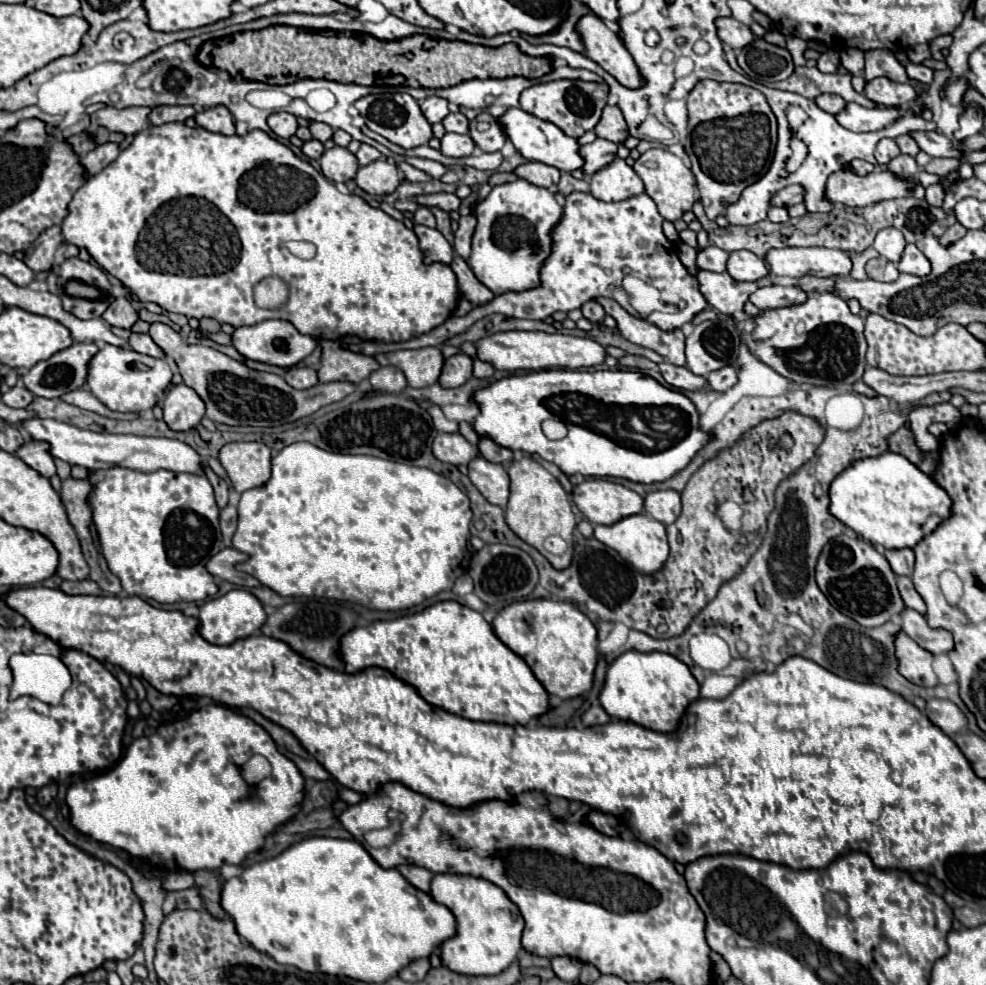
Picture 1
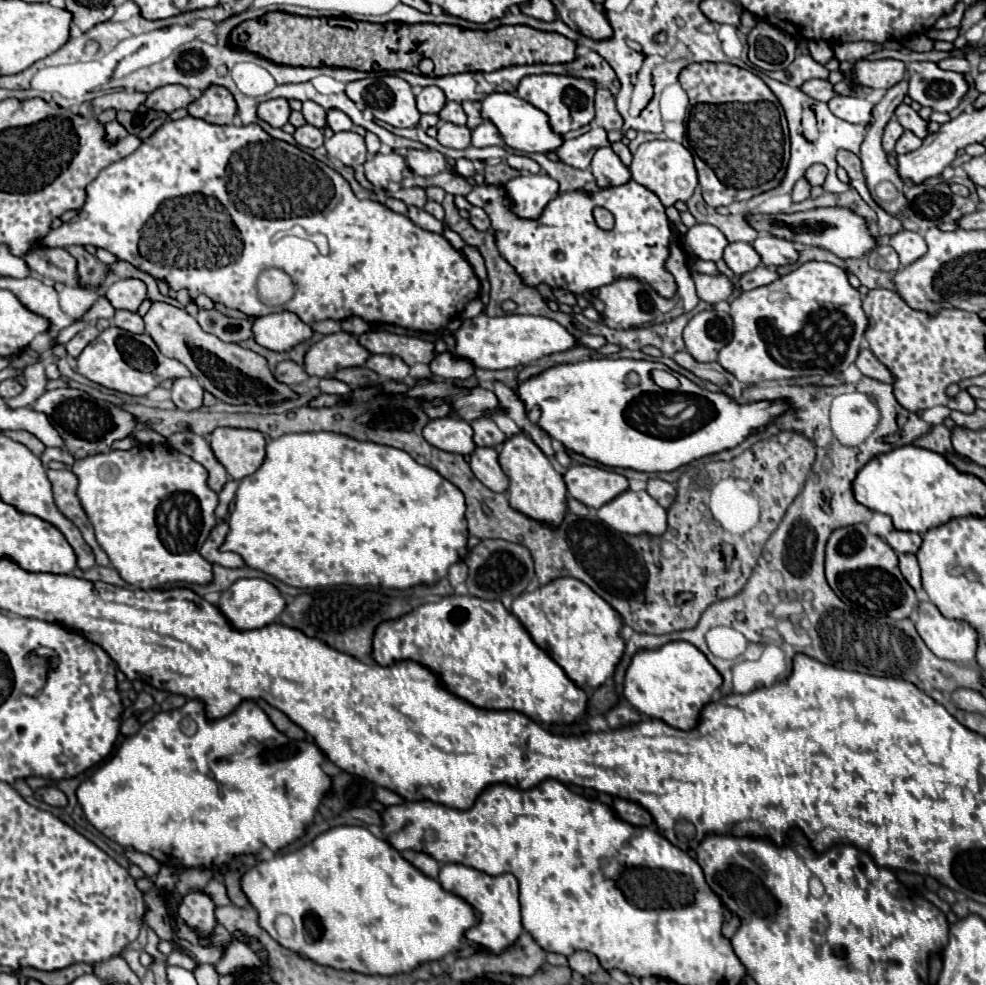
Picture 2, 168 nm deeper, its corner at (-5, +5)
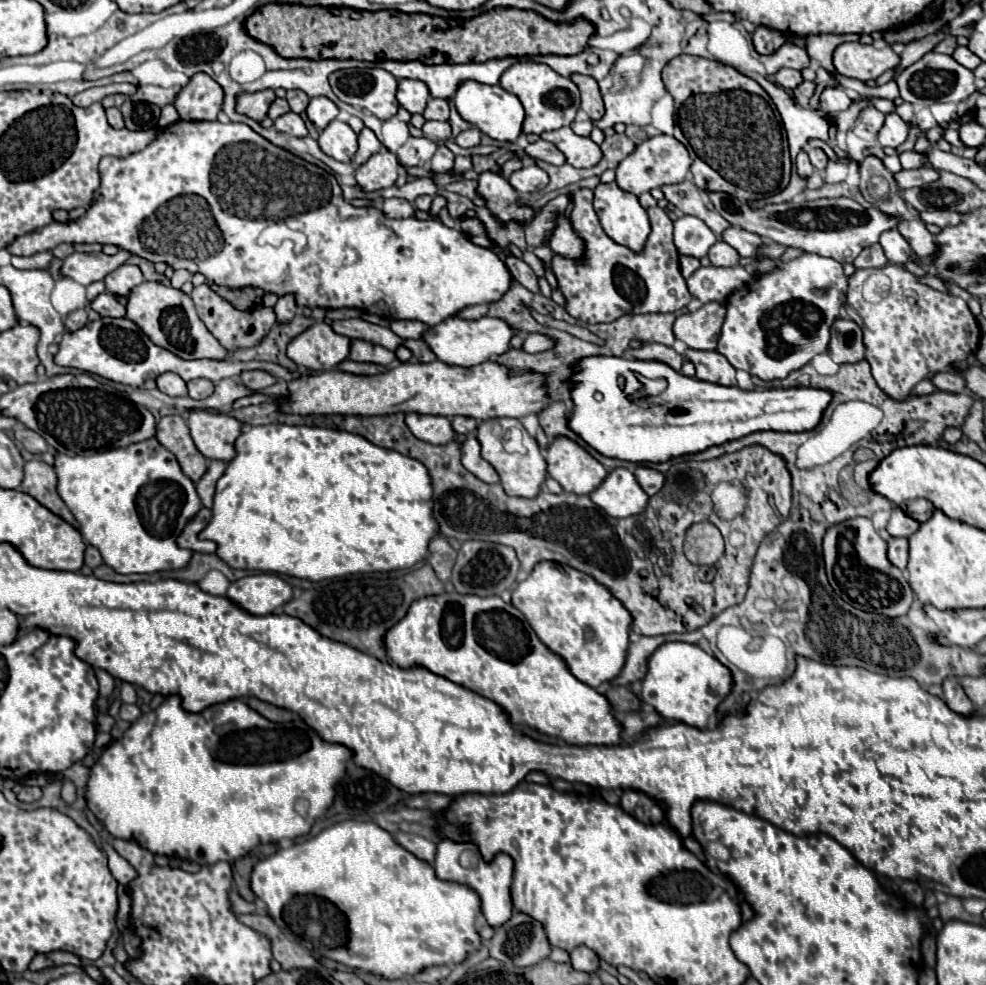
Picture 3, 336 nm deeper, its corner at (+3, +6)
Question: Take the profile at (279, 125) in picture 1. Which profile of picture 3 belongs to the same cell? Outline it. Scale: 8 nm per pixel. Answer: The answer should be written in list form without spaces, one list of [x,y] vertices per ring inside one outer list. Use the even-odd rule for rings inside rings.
[[[272,89],[256,91],[256,93],[240,93],[236,97],[236,111],[252,117],[254,121],[262,121],[268,117],[268,109],[274,103],[276,95]]]

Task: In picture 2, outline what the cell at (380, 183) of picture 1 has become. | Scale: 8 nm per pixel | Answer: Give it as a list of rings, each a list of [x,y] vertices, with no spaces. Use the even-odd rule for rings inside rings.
[[[390,152],[388,156],[376,154],[364,162],[364,174],[376,188],[388,188],[392,182],[400,182],[406,172],[404,156]]]

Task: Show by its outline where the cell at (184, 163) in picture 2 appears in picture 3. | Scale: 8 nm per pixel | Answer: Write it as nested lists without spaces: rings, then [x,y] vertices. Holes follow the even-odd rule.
[[[180,119],[180,121],[160,129],[156,139],[148,147],[144,147],[142,151],[132,153],[128,157],[104,157],[100,161],[100,187],[94,191],[94,199],[92,199],[90,207],[86,209],[86,213],[80,219],[70,219],[68,223],[56,223],[54,221],[48,227],[40,227],[36,231],[16,239],[16,243],[12,243],[12,247],[8,247],[8,251],[12,255],[36,255],[36,253],[42,253],[42,251],[50,251],[60,243],[70,243],[70,245],[76,245],[76,243],[116,245],[118,249],[124,249],[132,255],[148,259],[150,263],[166,263],[174,271],[186,269],[192,275],[202,273],[212,283],[224,285],[232,291],[246,289],[246,287],[258,287],[266,295],[276,293],[278,297],[284,297],[284,295],[290,293],[290,295],[296,295],[296,305],[298,307],[310,307],[310,309],[316,309],[316,307],[322,307],[322,309],[354,307],[354,309],[362,309],[362,311],[368,311],[368,313],[376,313],[382,307],[382,317],[384,319],[422,321],[430,327],[444,321],[444,319],[448,319],[448,317],[452,317],[452,315],[456,315],[464,307],[478,305],[478,303],[492,303],[492,301],[500,299],[510,287],[508,269],[504,267],[504,263],[490,249],[474,245],[472,241],[464,239],[464,235],[460,231],[448,229],[440,221],[420,221],[416,217],[412,217],[412,219],[388,219],[380,209],[354,207],[354,205],[346,203],[344,197],[342,197],[342,189],[340,189],[340,185],[338,185],[338,181],[332,173],[328,173],[328,171],[320,169],[318,165],[312,165],[312,163],[292,155],[290,151],[286,151],[282,147],[276,147],[274,143],[266,141],[262,135],[258,135],[256,131],[252,131],[244,123],[226,123],[226,125],[222,125],[220,121],[182,121]],[[292,229],[310,229],[310,251],[301,253],[302,249],[298,249],[292,239],[288,239],[288,237],[284,239],[280,235],[282,231],[284,233],[295,231]]]

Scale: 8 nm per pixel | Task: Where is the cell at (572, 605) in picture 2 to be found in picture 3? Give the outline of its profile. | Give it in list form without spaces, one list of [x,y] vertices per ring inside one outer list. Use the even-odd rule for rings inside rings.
[[[538,563],[534,571],[528,575],[528,579],[518,583],[518,587],[512,591],[512,605],[526,617],[530,627],[536,631],[538,639],[552,653],[560,655],[566,661],[570,673],[582,683],[590,687],[598,687],[604,681],[612,681],[620,673],[620,667],[624,665],[624,655],[628,649],[628,631],[630,631],[632,617],[628,615],[624,605],[616,597],[612,597],[610,591],[604,585],[596,583],[592,577],[580,571],[572,571],[572,567],[568,565]]]

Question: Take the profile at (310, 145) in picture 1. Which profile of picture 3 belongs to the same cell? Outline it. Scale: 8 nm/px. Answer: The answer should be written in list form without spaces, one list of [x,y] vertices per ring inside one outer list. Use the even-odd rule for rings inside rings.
[[[292,111],[286,113],[286,115],[282,115],[282,117],[278,117],[278,119],[274,121],[274,127],[276,127],[278,131],[288,133],[288,135],[298,137],[298,139],[302,139],[302,137],[308,135],[308,129],[306,129],[302,117],[296,115],[296,113],[292,113]]]

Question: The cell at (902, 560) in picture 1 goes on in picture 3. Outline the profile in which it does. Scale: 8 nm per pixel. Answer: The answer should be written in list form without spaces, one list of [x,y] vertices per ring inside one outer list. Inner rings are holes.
[[[894,507],[890,523],[886,527],[888,535],[908,539],[916,529],[918,529],[918,523],[914,519],[908,519],[908,515],[904,515],[904,511],[900,511],[900,507]]]

